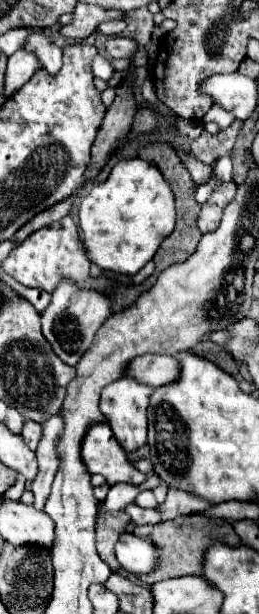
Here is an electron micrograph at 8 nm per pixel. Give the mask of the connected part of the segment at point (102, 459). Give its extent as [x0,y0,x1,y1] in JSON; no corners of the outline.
[81,423,147,485]

